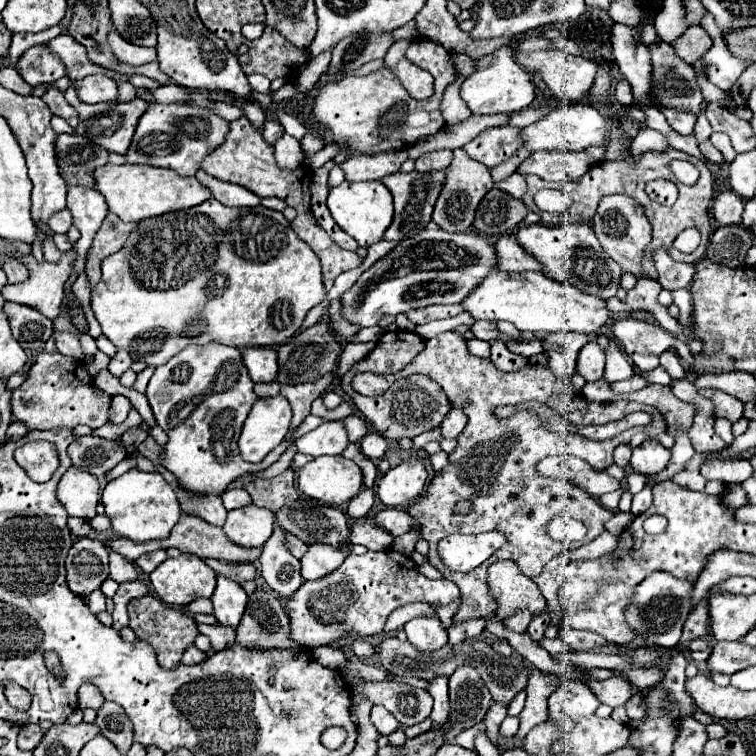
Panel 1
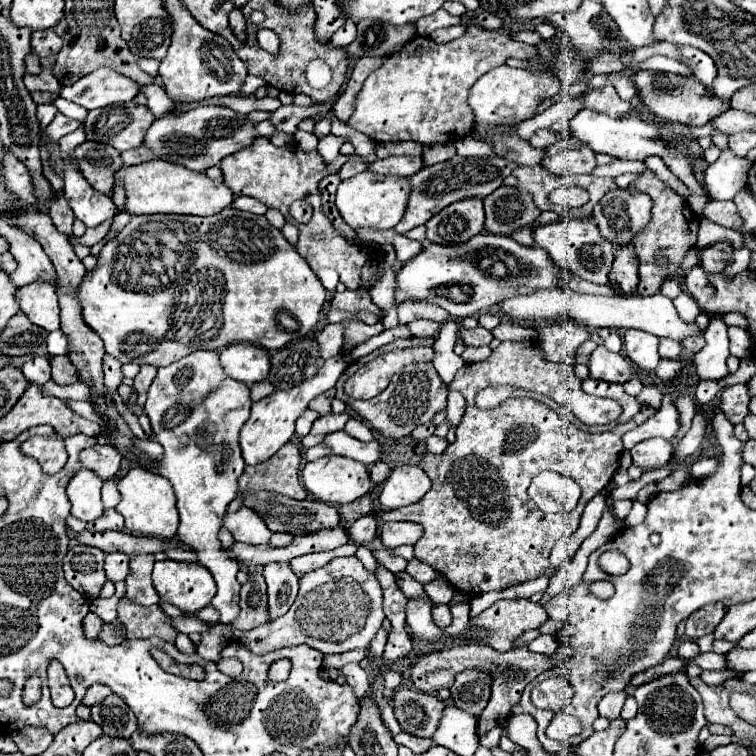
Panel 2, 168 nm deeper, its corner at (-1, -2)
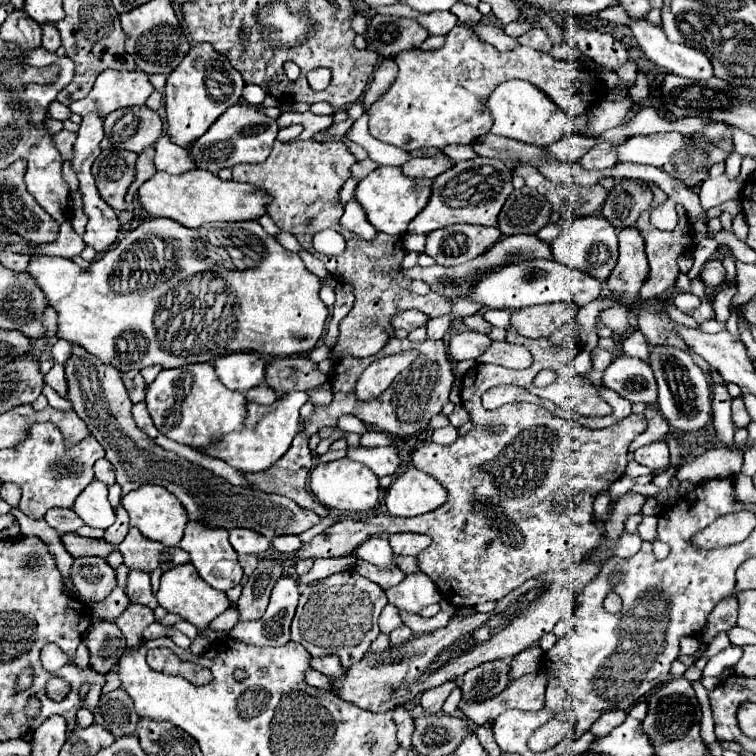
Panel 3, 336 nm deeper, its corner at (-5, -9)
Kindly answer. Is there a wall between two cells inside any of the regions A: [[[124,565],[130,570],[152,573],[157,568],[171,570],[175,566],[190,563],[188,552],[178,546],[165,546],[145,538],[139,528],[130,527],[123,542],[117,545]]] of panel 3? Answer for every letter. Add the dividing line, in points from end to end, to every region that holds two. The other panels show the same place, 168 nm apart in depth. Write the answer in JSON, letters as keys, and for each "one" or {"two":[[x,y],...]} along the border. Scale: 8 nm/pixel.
{"A":"one"}

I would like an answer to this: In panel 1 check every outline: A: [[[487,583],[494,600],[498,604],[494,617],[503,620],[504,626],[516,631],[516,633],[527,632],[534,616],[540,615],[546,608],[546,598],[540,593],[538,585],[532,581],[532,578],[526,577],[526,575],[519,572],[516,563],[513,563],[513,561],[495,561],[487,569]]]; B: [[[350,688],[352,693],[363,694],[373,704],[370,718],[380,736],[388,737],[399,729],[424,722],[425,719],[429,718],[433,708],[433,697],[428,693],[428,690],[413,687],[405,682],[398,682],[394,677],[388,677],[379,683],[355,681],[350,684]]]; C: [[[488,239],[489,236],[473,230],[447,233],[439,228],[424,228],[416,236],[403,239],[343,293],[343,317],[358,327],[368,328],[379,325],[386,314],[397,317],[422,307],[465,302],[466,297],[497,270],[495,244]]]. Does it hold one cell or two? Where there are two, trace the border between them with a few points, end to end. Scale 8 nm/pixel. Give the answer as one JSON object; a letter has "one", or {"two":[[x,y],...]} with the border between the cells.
{"A":{"two":[[535,615],[527,609],[519,609],[507,615],[503,620]]},"B":{"two":[[373,705],[382,705],[402,728]]},"C":"one"}

